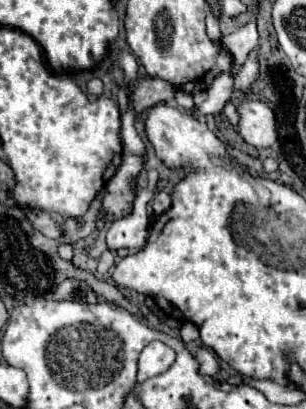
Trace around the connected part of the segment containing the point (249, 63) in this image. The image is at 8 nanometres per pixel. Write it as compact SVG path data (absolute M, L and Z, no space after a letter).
M253 50L249 54L249 58L245 60L241 72L235 78L235 90L249 90L251 84L253 84L253 80L257 80L257 72L259 72L259 66L257 66L257 50Z

